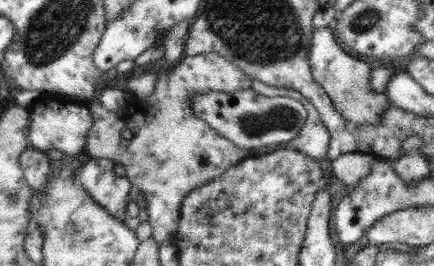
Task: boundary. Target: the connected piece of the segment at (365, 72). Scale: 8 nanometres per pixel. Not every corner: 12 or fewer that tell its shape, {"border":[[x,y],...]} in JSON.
{"border":[[330,26],[314,29],[314,81],[354,124],[392,107],[372,90],[369,63],[349,55]]}

